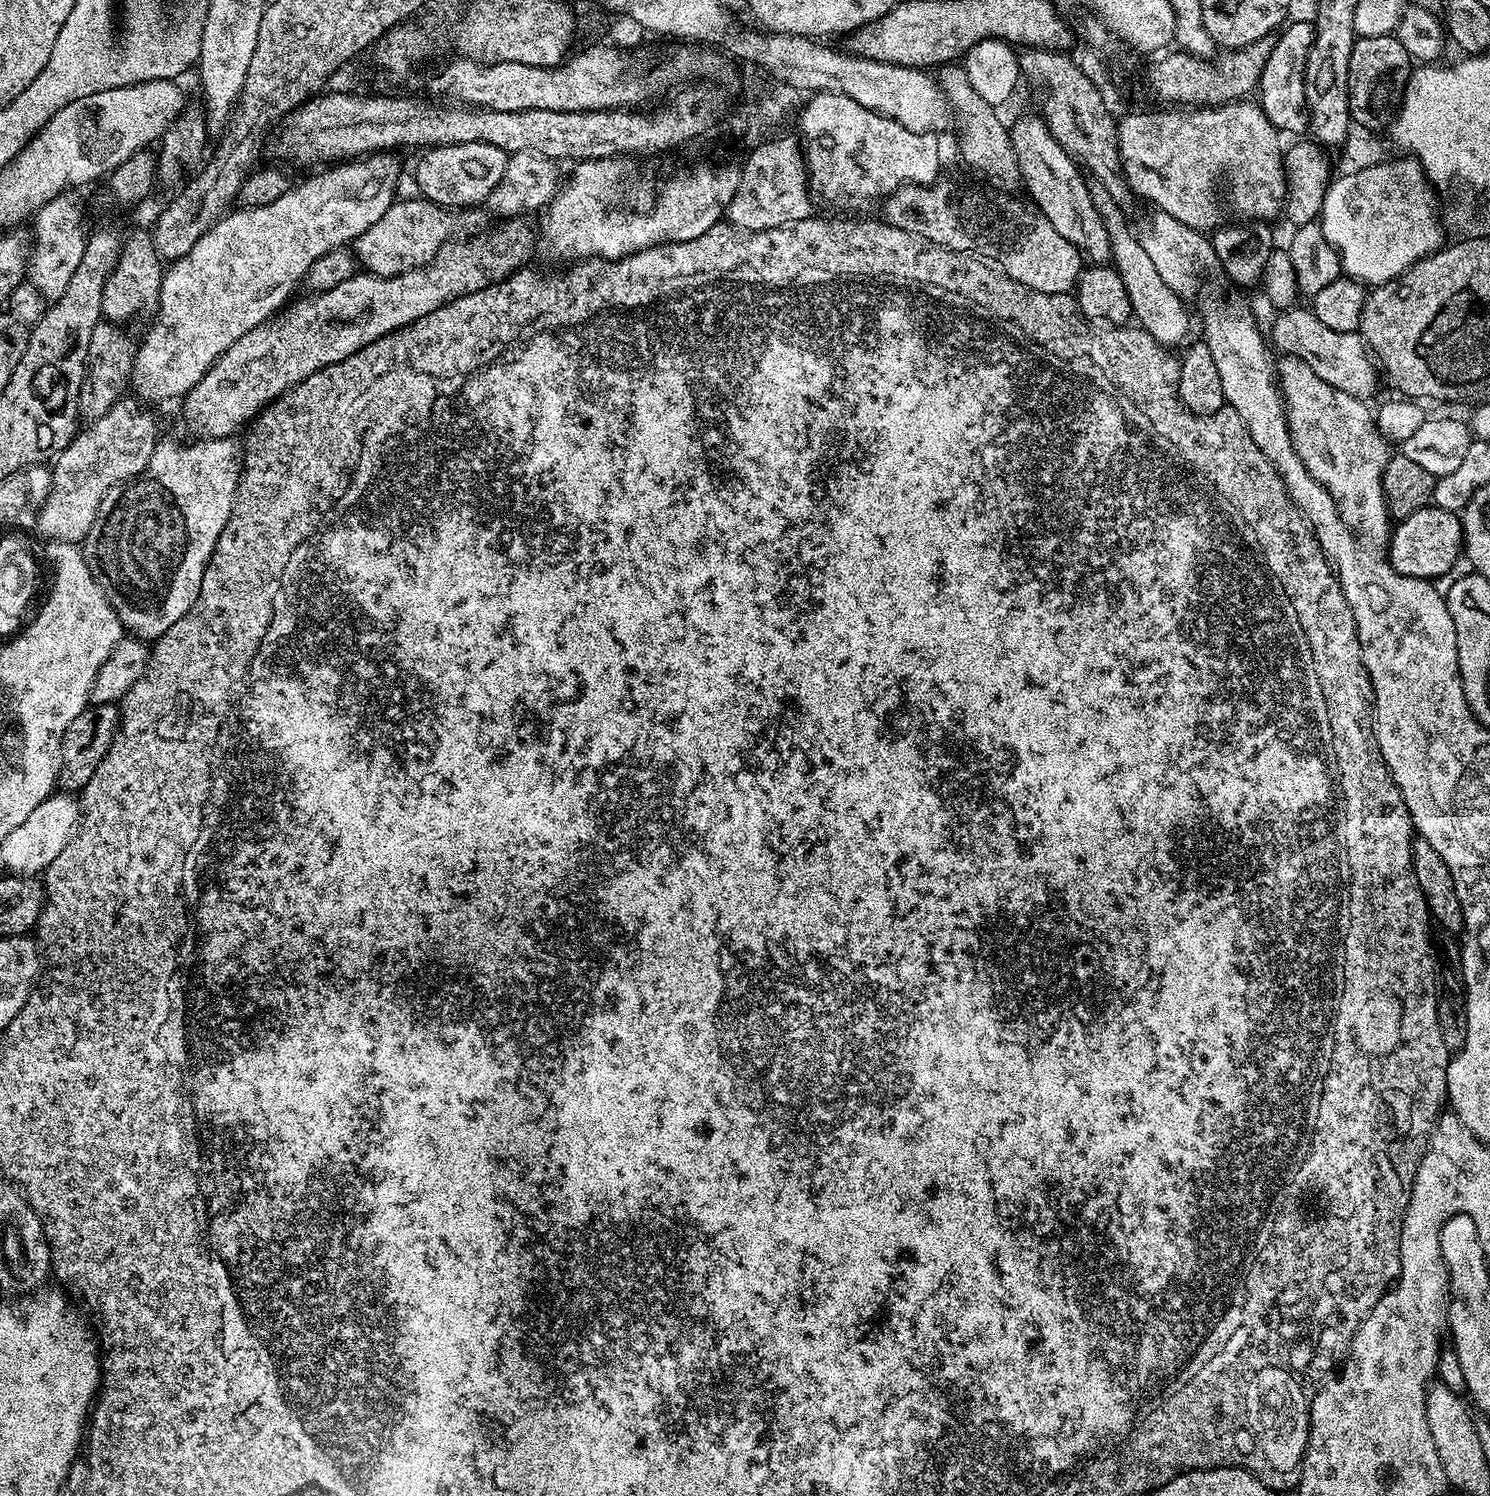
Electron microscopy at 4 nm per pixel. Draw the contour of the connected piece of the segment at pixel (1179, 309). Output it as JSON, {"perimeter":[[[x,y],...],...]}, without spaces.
{"perimeter":[[[1091,177],[1087,183],[1090,200],[1094,202],[1108,231],[1112,247],[1110,260],[1116,273],[1122,278],[1122,286],[1130,298],[1135,323],[1162,345],[1173,346],[1172,344],[1180,343],[1183,345],[1184,335],[1188,332],[1188,312],[1184,309],[1187,308],[1185,301],[1181,300],[1178,294],[1174,294],[1174,290],[1170,290],[1166,282],[1162,282],[1162,277],[1158,275],[1154,262],[1150,262],[1150,254],[1142,250],[1135,233],[1128,230],[1128,224],[1124,221],[1123,214],[1120,213],[1121,205],[1114,200],[1109,190],[1096,177]]]}

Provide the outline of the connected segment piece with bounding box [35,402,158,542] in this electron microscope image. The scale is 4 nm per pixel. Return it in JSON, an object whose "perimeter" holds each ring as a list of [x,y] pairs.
{"perimeter":[[[117,402],[102,418],[91,421],[85,430],[77,431],[73,438],[62,450],[60,455],[55,457],[51,465],[52,489],[46,498],[46,502],[40,507],[40,512],[36,516],[37,533],[44,535],[45,541],[63,540],[65,542],[80,542],[88,535],[90,526],[94,526],[94,518],[98,514],[98,506],[102,498],[110,489],[120,483],[121,480],[132,480],[150,462],[158,443],[156,436],[156,420],[148,412],[143,412],[140,408],[135,408],[132,404]]]}

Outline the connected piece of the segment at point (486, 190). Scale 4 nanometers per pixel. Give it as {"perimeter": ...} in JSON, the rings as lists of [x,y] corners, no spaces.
{"perimeter":[[[441,144],[429,147],[425,152],[428,153],[416,164],[419,195],[449,210],[468,208],[471,204],[483,205],[508,168],[509,153],[501,150],[497,144]]]}

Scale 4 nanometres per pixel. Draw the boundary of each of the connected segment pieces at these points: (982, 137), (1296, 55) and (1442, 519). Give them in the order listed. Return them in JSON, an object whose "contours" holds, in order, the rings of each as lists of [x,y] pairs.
{"contours":[[[[948,64],[939,72],[941,73],[937,73],[936,79],[953,113],[955,127],[960,132],[958,146],[963,160],[970,167],[982,172],[990,180],[989,185],[993,189],[1005,194],[1015,193],[1016,188],[1021,187],[1022,174],[1017,156],[1010,145],[1009,129],[1000,120],[999,111],[972,88],[961,65]]],[[[1308,18],[1294,20],[1275,37],[1275,44],[1270,52],[1270,58],[1266,61],[1265,69],[1262,70],[1258,87],[1258,95],[1260,94],[1258,105],[1280,134],[1285,132],[1304,134],[1309,131],[1308,108],[1304,93],[1304,68],[1312,46],[1313,21]]],[[[1437,506],[1418,510],[1395,525],[1386,549],[1386,559],[1399,576],[1435,581],[1461,559],[1464,552],[1464,526],[1455,512]]]]}

